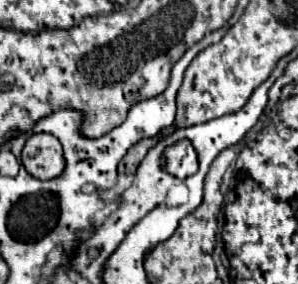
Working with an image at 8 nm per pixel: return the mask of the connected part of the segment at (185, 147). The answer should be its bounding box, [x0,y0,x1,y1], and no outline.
[163,140,197,180]

